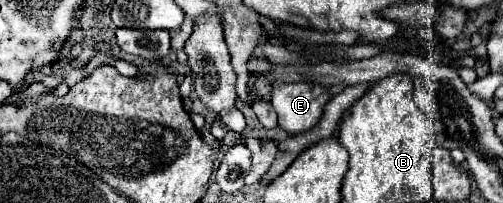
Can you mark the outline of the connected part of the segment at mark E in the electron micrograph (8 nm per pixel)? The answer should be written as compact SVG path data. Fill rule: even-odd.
M275 83L271 105L279 115L279 127L299 135L317 125L329 101L329 89L317 83Z

